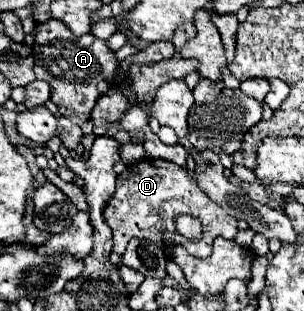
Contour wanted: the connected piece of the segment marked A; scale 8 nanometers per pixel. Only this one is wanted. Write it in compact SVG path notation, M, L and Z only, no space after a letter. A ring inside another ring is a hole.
M50 19L36 27L34 41L34 73L36 79L46 79L52 87L52 101L58 105L60 115L76 125L88 121L92 107L106 93L118 77L118 59L106 41L96 37L74 37L62 21Z

